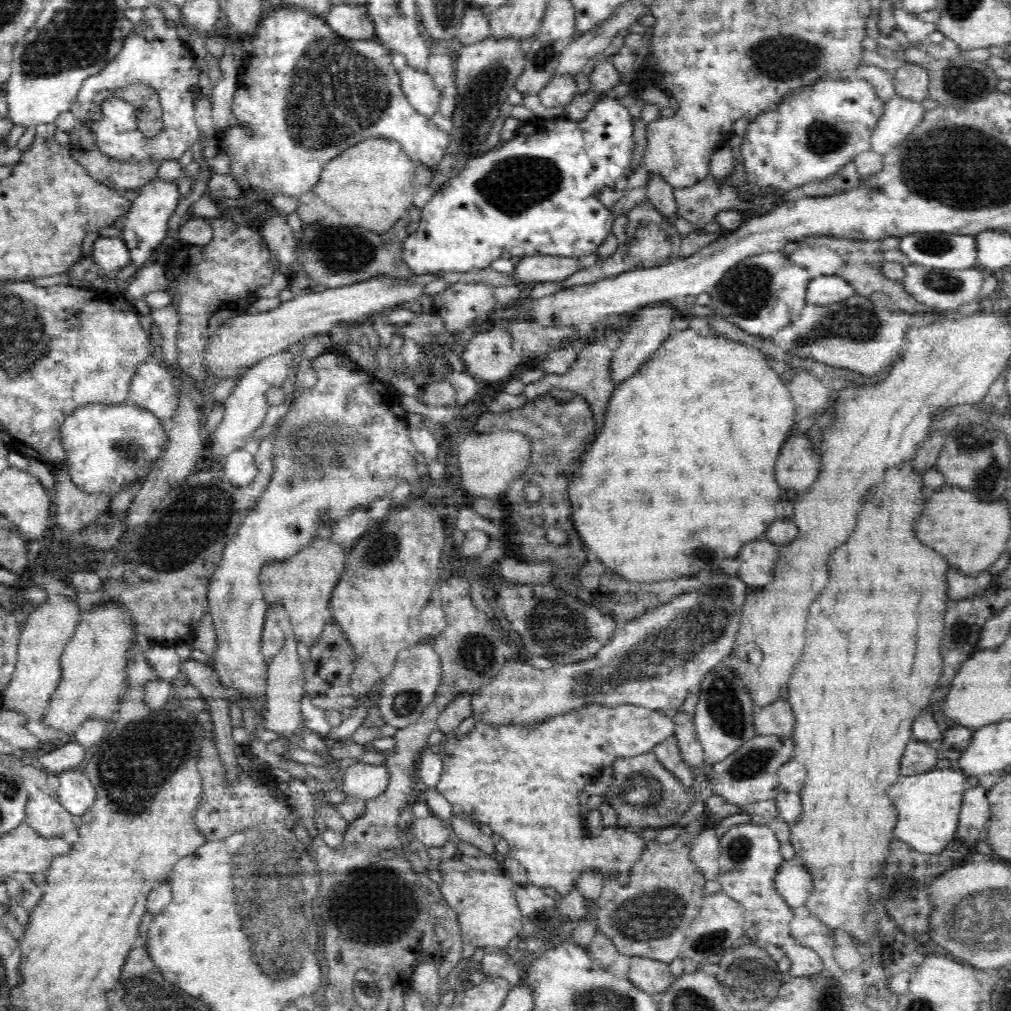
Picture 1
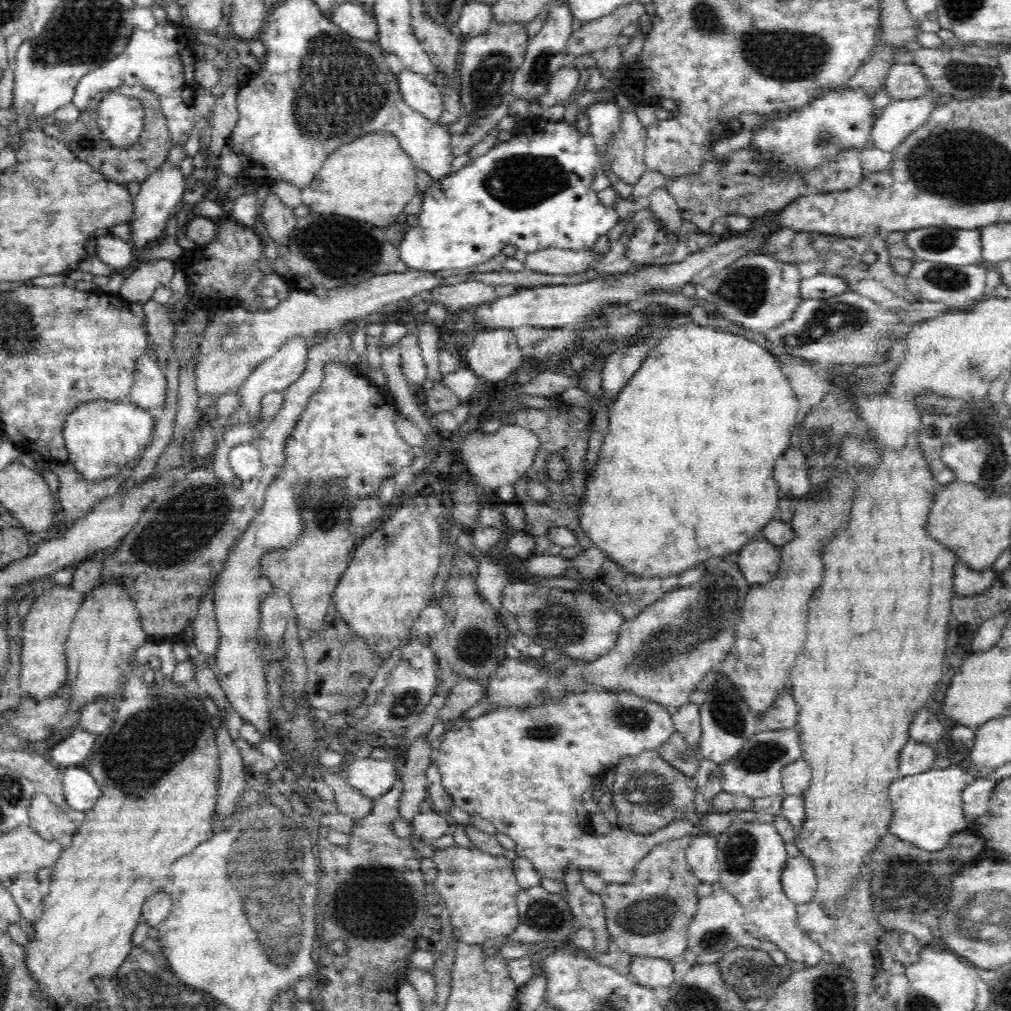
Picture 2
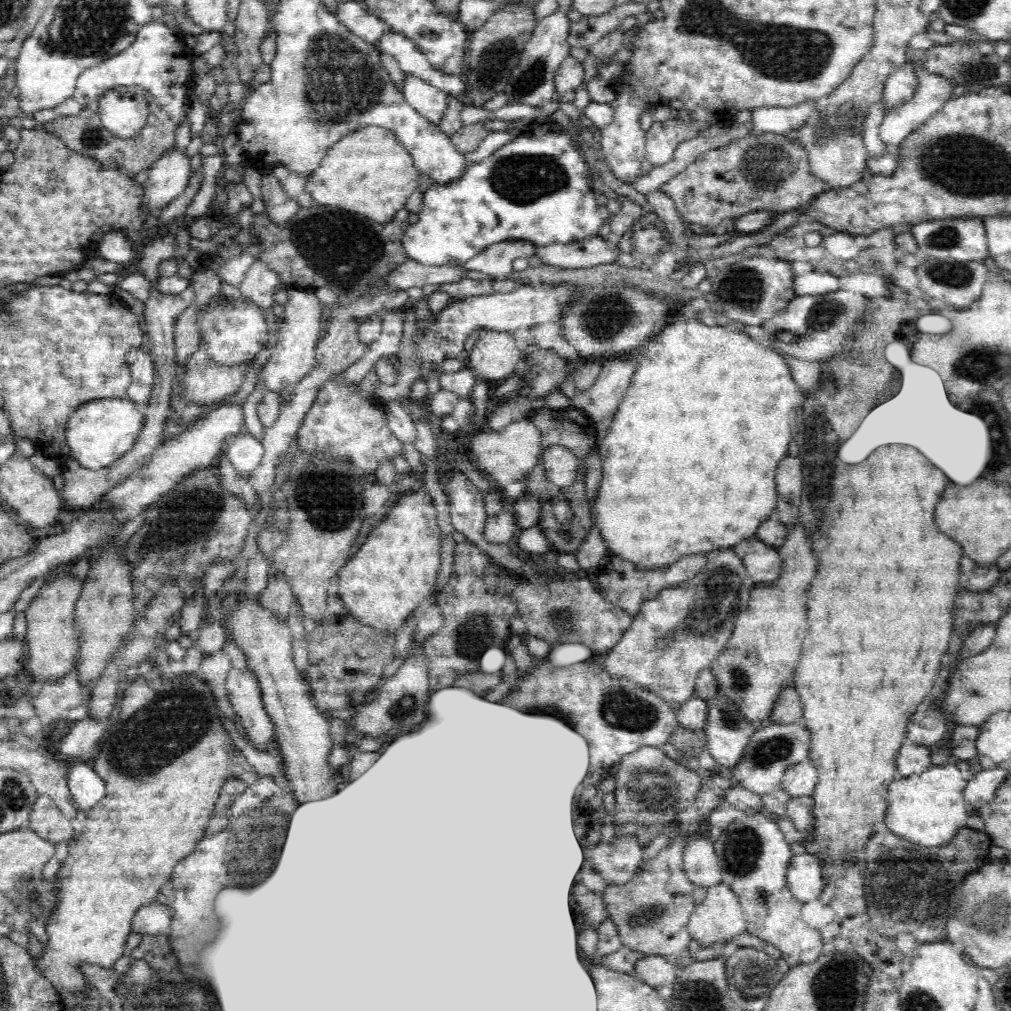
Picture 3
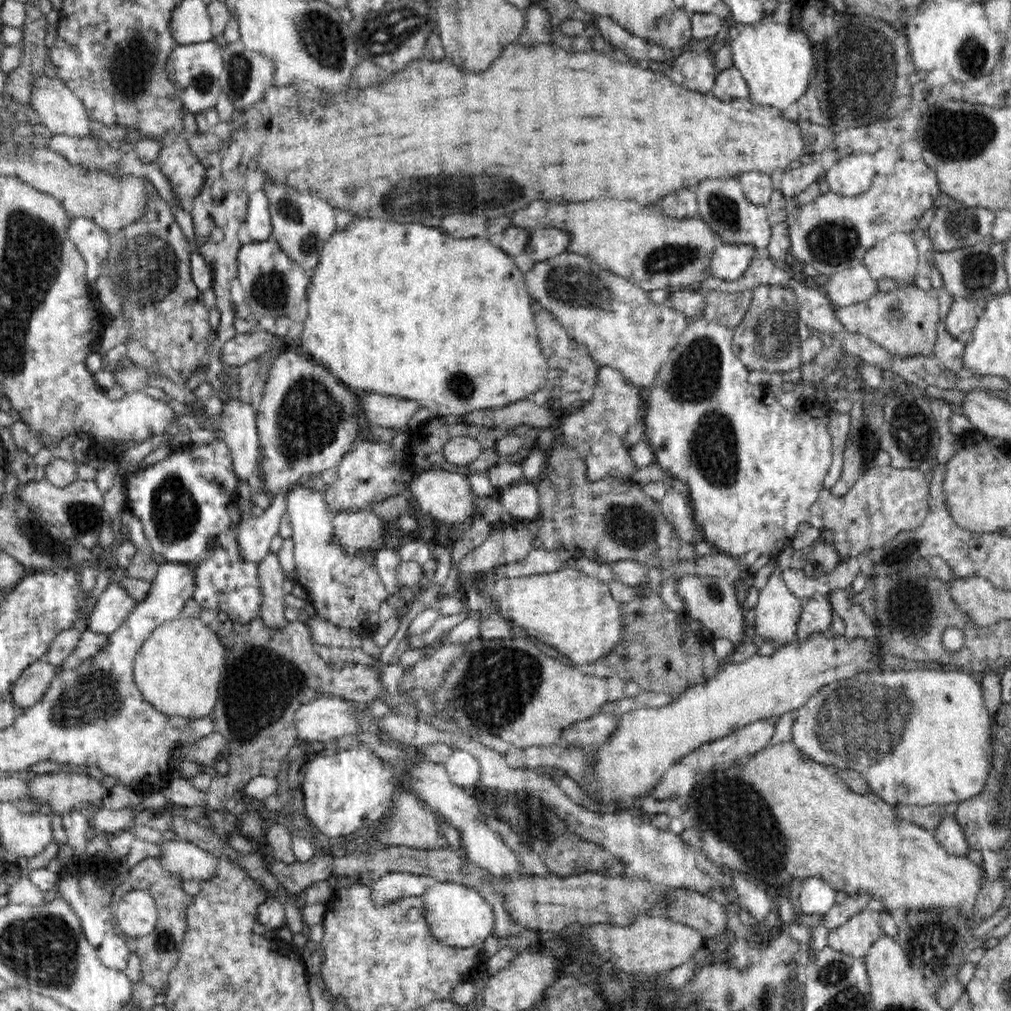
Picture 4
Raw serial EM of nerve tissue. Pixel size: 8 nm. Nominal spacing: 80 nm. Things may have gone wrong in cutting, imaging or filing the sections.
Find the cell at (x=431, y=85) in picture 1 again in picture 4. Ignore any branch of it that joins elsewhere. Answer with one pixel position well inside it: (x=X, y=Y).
(x=109, y=612)

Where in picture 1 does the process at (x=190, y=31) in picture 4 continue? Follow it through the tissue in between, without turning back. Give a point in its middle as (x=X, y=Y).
(x=996, y=250)

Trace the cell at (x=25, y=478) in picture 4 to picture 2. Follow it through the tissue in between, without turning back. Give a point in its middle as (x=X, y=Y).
(x=601, y=34)

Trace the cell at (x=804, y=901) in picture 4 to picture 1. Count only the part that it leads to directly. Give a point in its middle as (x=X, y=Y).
(x=75, y=792)

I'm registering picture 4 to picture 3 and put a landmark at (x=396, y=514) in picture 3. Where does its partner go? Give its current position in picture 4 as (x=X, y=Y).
(x=522, y=614)

